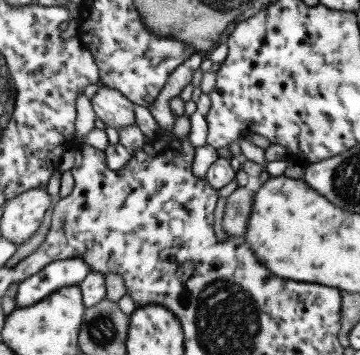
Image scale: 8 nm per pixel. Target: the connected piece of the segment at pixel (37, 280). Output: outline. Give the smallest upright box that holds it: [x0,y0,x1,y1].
[17,258,89,308]

